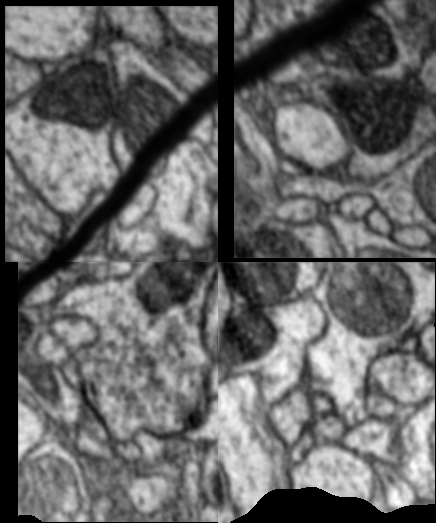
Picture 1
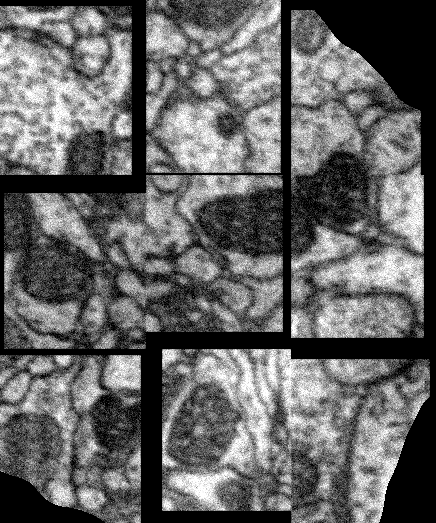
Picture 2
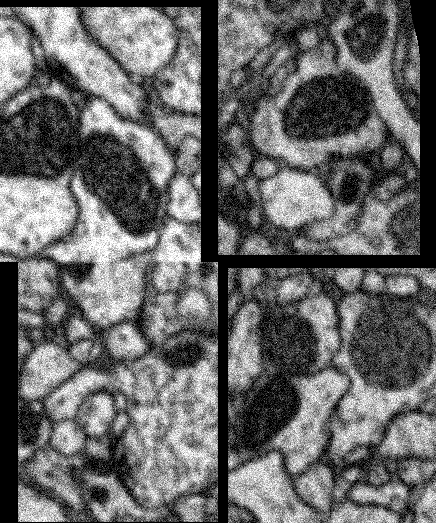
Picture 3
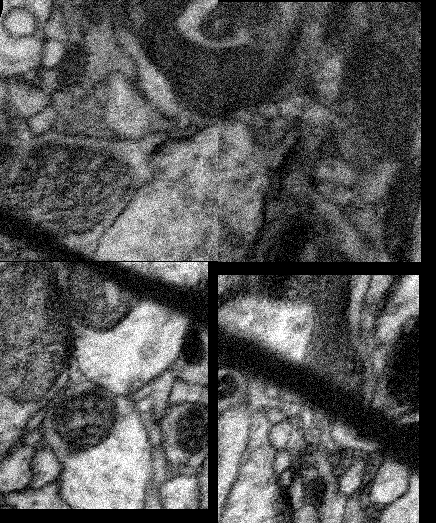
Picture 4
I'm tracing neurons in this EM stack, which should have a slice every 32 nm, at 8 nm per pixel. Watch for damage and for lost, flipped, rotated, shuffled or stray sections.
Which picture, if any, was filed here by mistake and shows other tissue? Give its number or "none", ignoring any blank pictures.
4

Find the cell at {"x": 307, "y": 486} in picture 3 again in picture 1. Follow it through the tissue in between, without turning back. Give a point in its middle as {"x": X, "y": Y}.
{"x": 290, "y": 418}

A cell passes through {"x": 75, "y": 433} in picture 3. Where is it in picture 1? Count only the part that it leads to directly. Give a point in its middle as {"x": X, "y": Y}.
{"x": 56, "y": 351}

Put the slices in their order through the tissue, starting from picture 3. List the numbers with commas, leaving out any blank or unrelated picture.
3, 2, 1

